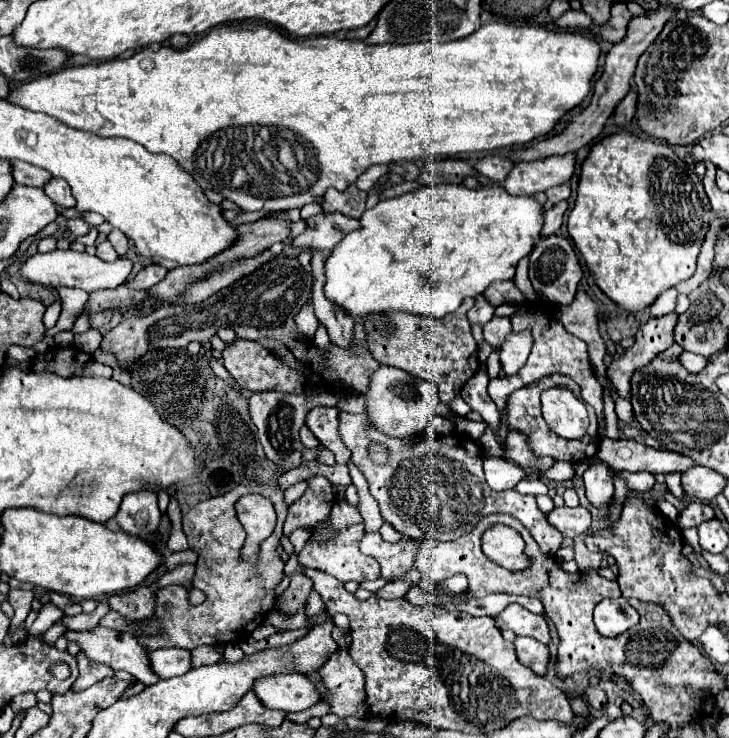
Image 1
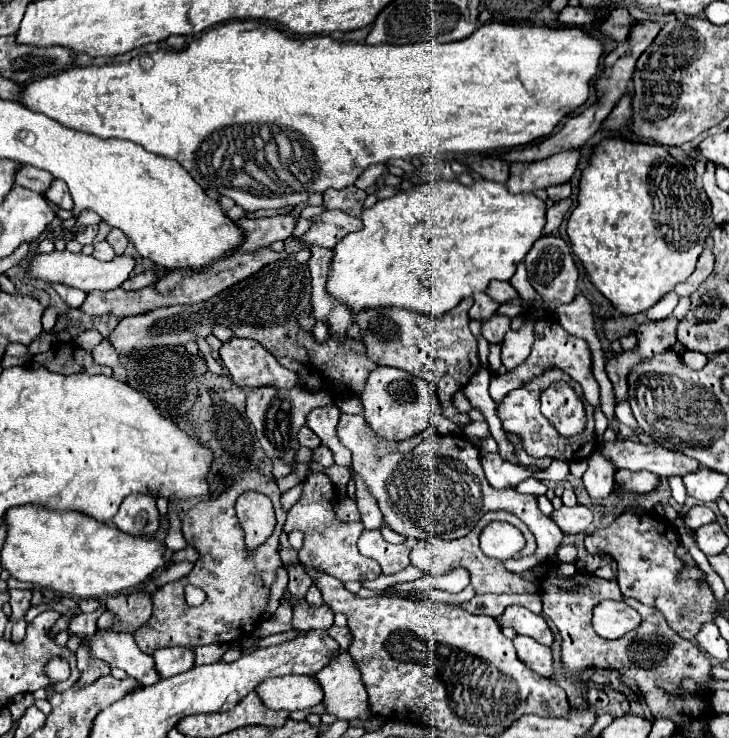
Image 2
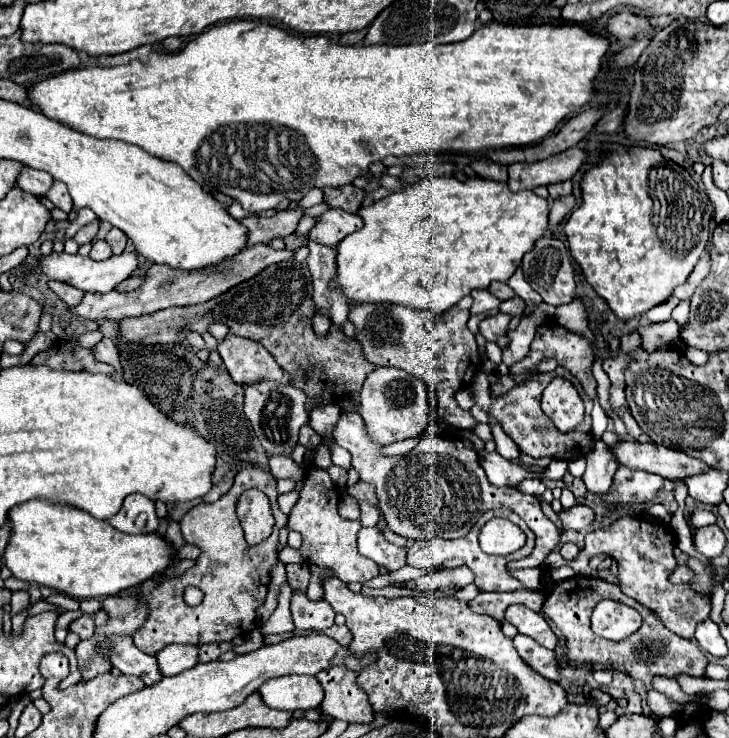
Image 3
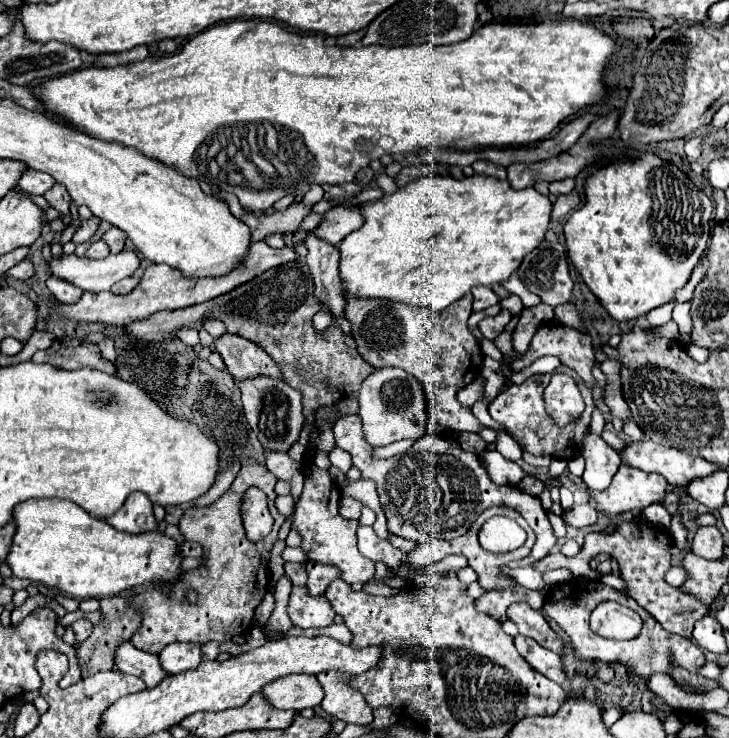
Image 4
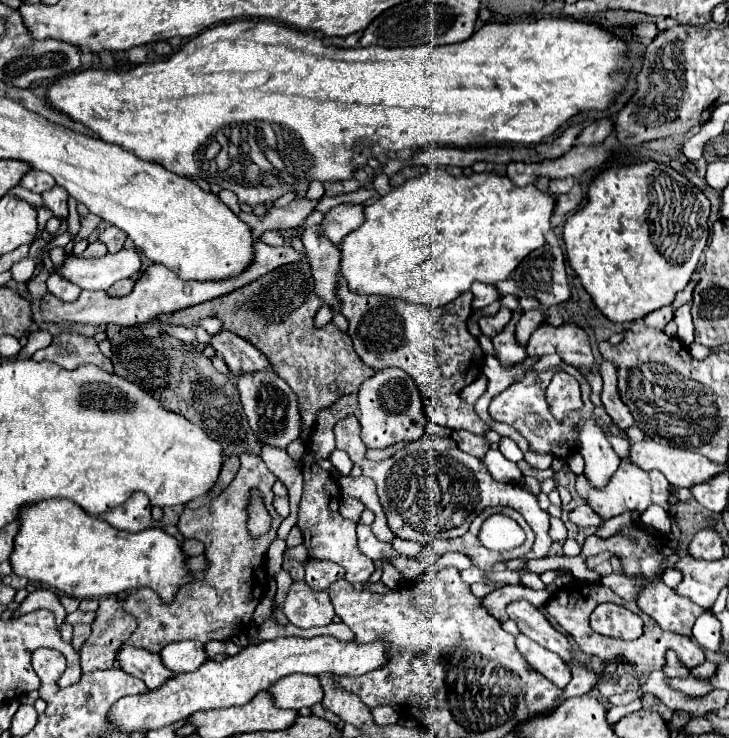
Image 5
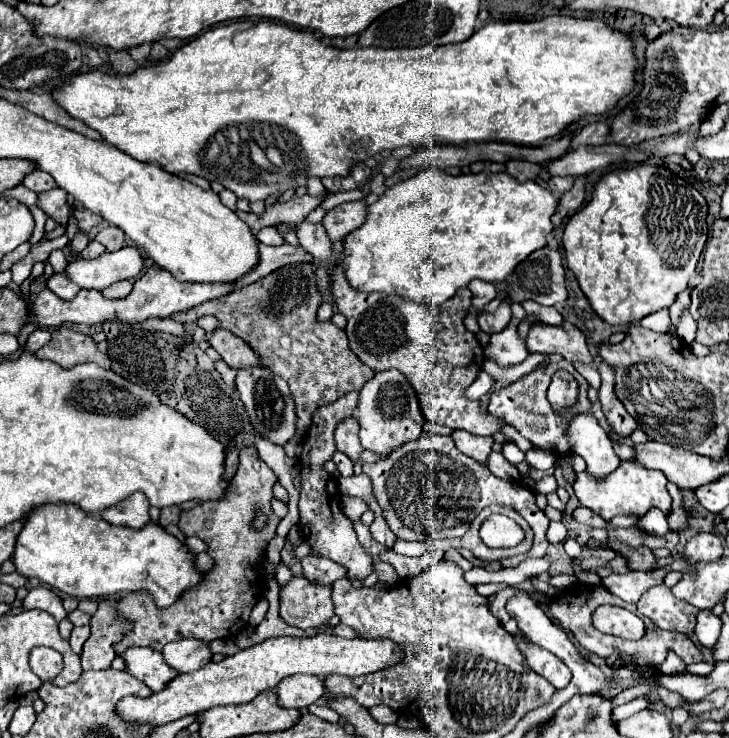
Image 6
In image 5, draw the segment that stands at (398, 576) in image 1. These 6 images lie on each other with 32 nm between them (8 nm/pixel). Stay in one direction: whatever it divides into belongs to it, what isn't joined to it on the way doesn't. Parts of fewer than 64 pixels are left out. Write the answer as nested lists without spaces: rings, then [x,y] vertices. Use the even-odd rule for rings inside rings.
[[[358,524],[356,528],[358,532],[358,546],[360,546],[360,552],[364,552],[368,558],[372,560],[382,560],[382,562],[394,562],[400,554],[392,548],[392,544],[388,542],[380,542],[374,532],[370,530],[370,526],[364,526],[364,524]]]

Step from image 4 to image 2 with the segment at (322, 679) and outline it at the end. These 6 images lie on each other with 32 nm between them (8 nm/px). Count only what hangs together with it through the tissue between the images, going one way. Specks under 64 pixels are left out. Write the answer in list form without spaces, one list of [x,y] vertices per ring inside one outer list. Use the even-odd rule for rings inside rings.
[[[342,650],[342,654],[330,660],[318,674],[318,682],[324,690],[324,706],[328,714],[338,716],[340,720],[368,720],[372,716],[370,706],[366,704],[366,690],[362,684],[360,670]]]

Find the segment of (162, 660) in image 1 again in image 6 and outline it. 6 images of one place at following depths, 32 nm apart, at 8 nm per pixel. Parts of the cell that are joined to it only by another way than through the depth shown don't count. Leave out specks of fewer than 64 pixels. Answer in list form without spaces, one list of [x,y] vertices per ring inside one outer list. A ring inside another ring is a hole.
[[[194,638],[166,644],[162,656],[164,662],[176,672],[194,672],[212,660],[208,644]]]

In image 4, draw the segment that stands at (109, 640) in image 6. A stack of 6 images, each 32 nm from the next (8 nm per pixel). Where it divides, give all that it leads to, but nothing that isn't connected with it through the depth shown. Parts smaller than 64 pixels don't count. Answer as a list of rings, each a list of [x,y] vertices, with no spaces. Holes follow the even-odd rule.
[[[114,596],[114,598],[102,598],[100,600],[100,610],[104,614],[104,620],[94,626],[92,636],[86,642],[80,642],[76,648],[78,654],[78,664],[82,670],[82,676],[92,676],[96,672],[106,672],[112,670],[112,648],[116,648],[116,644],[124,638],[130,638],[138,626],[142,624],[142,616],[138,610],[132,608],[132,600],[130,598],[122,598],[122,596]]]

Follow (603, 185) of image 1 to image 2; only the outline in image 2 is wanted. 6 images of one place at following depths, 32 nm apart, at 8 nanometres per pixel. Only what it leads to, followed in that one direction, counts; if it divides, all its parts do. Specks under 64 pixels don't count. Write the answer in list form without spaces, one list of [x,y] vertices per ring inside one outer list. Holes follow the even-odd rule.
[[[622,136],[602,140],[582,170],[578,204],[572,210],[566,232],[572,252],[582,260],[594,286],[622,314],[638,314],[654,306],[678,282],[684,282],[696,268],[696,260],[710,234],[712,210],[702,188],[696,188],[696,174],[686,174],[666,146],[632,142]]]

